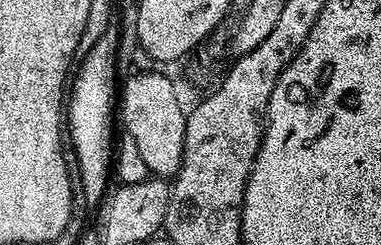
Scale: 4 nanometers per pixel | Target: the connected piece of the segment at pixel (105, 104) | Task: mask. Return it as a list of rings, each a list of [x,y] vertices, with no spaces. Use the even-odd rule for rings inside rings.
[[[113,28],[108,29],[90,51],[84,52],[81,67],[79,62],[71,82],[71,89],[67,94],[67,142],[71,147],[72,157],[78,162],[83,193],[89,208],[105,201],[107,191],[110,189],[109,178],[111,182],[111,171],[115,161],[113,122],[115,126],[115,103],[119,98],[115,31],[116,29]],[[76,74],[77,79],[75,79]]]

